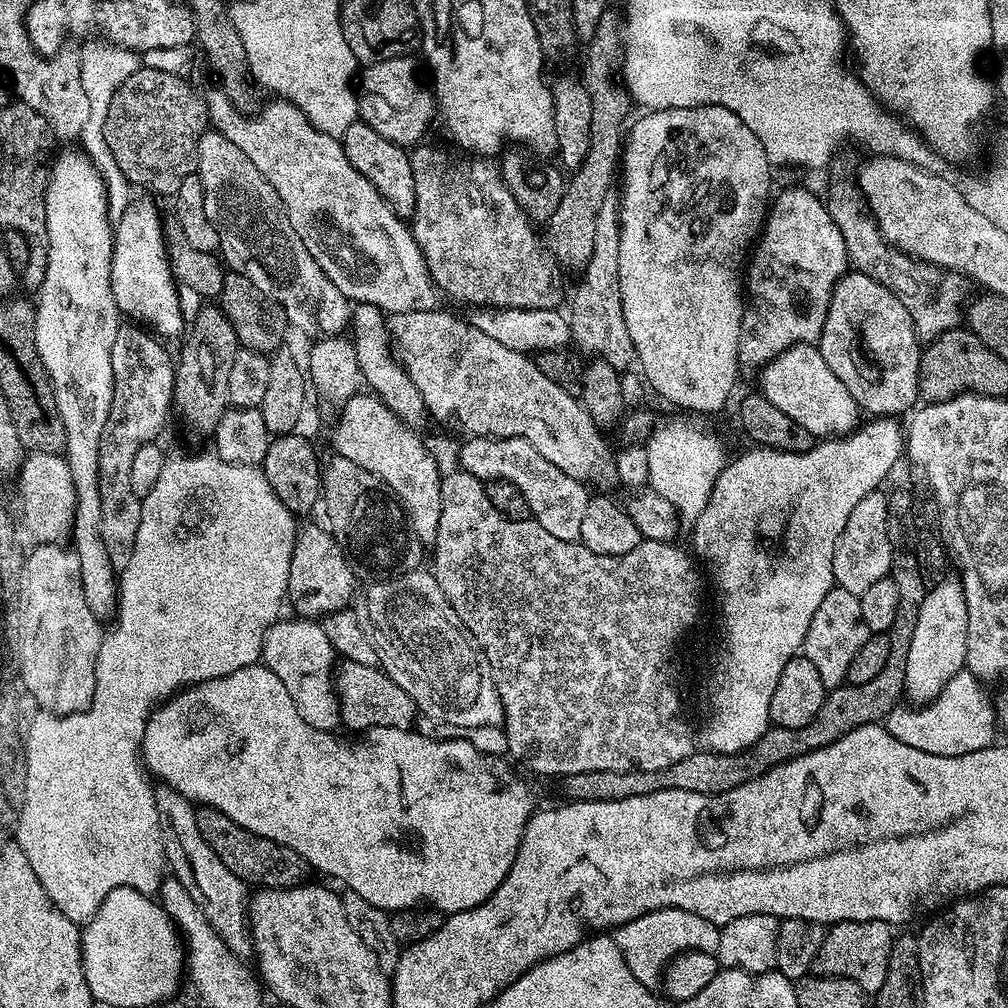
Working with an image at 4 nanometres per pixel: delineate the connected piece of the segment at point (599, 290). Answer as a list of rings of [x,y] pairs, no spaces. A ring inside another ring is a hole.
[[[608,192],[598,212],[594,230],[594,254],[582,270],[584,276],[572,296],[570,323],[572,338],[581,353],[595,354],[617,370],[628,370],[637,363],[634,342],[630,342],[630,330],[626,330],[626,317],[622,314],[622,290],[618,278],[618,242],[620,241],[620,196]]]

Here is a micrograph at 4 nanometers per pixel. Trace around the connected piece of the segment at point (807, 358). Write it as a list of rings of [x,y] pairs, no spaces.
[[[801,342],[792,345],[759,369],[758,376],[762,395],[774,402],[778,410],[790,414],[790,418],[794,418],[794,422],[809,430],[814,438],[847,435],[859,425],[859,416],[862,416],[859,401],[830,369],[822,358],[819,347],[813,343]]]

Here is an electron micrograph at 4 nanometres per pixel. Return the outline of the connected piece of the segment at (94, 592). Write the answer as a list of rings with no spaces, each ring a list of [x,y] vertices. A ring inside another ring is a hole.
[[[83,151],[64,152],[60,157],[55,157],[50,168],[48,178],[48,189],[44,195],[46,198],[46,234],[48,235],[48,265],[46,266],[46,278],[42,282],[38,299],[35,301],[36,309],[36,345],[38,346],[38,358],[42,358],[42,366],[48,372],[48,377],[54,390],[54,398],[58,406],[58,414],[62,418],[62,426],[66,426],[66,446],[62,453],[65,462],[70,468],[70,478],[74,478],[74,490],[76,491],[76,519],[74,521],[74,536],[76,532],[76,544],[74,551],[80,557],[80,569],[82,570],[82,594],[86,594],[86,606],[94,610],[97,618],[111,617],[118,608],[118,572],[113,567],[111,558],[107,554],[106,542],[100,536],[100,523],[102,522],[102,501],[99,498],[99,462],[100,462],[100,439],[102,430],[106,426],[106,418],[110,414],[112,405],[112,395],[114,394],[114,370],[110,366],[110,354],[114,350],[114,338],[118,334],[122,323],[120,311],[116,308],[114,294],[112,293],[112,279],[110,278],[110,266],[112,265],[112,234],[113,225],[108,218],[107,190],[104,187],[104,180],[95,166],[91,157]]]

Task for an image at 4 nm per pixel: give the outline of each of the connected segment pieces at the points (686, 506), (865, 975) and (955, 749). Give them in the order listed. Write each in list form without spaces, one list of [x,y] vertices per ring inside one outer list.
[[[684,418],[688,420],[668,420],[664,425],[657,427],[652,435],[646,441],[648,450],[648,461],[650,462],[650,474],[648,482],[651,491],[657,492],[670,506],[674,506],[677,513],[685,521],[695,521],[697,516],[706,510],[706,502],[710,502],[710,494],[714,490],[714,482],[719,478],[721,470],[726,463],[724,456],[724,444],[712,432],[707,432],[700,424],[695,424],[695,419]]]
[[[843,920],[825,931],[818,958],[814,958],[812,972],[817,976],[841,976],[858,982],[866,994],[876,994],[882,989],[890,963],[894,939],[893,925],[881,920]]]
[[[971,672],[958,673],[943,690],[923,706],[898,706],[888,715],[886,727],[898,742],[914,746],[914,750],[926,750],[926,754],[957,756],[974,750],[988,748],[996,739],[996,705],[985,685]]]

